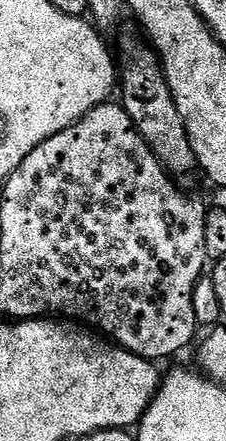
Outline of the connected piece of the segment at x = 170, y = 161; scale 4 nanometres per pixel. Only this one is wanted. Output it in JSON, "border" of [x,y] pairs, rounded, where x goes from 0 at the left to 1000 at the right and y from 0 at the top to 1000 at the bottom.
{"border":[[[553,86],[535,95],[527,122],[527,238],[580,263],[588,286],[633,308],[704,372],[752,399],[836,395],[876,383],[872,356],[845,336],[827,290],[774,245],[757,200],[730,179],[730,154],[695,129],[673,102],[606,86]]]}

